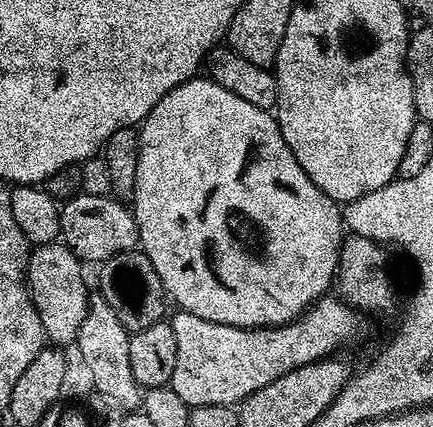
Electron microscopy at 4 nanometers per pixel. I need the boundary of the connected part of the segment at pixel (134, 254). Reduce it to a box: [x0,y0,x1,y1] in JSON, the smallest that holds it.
[99,247,165,334]

